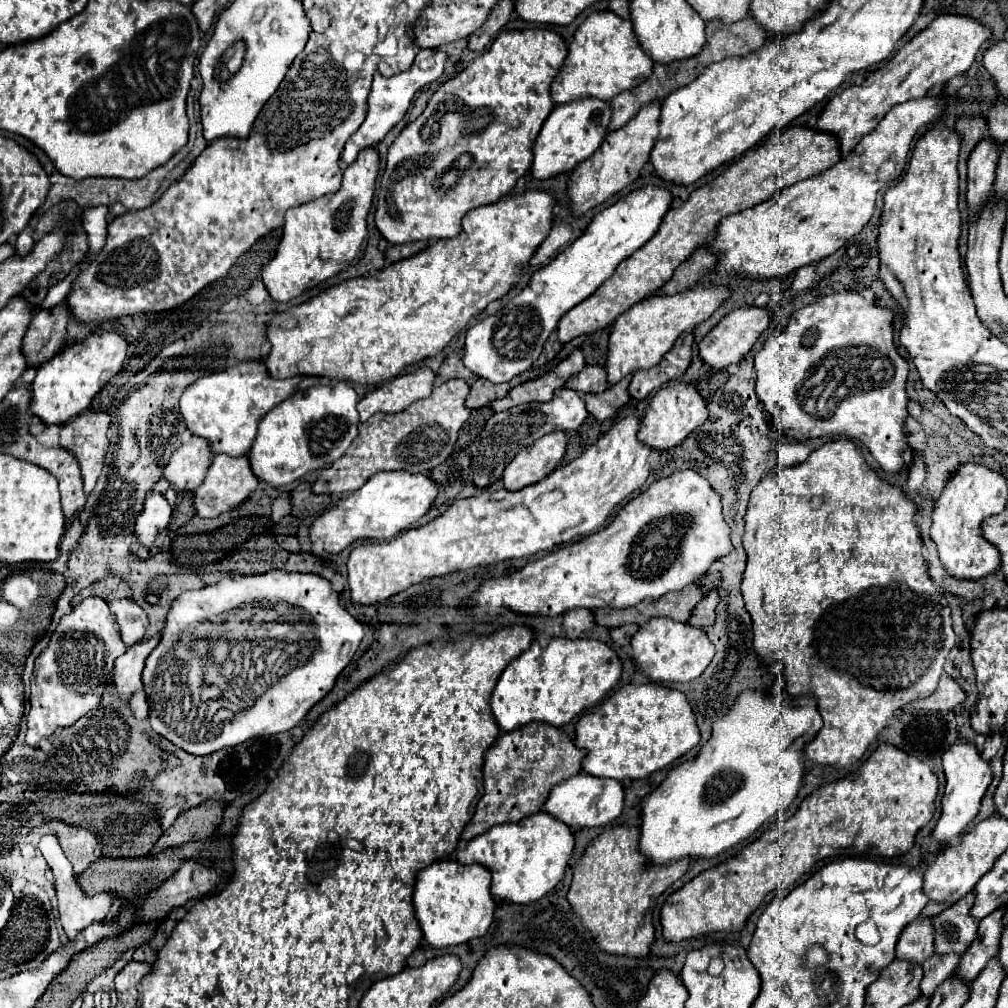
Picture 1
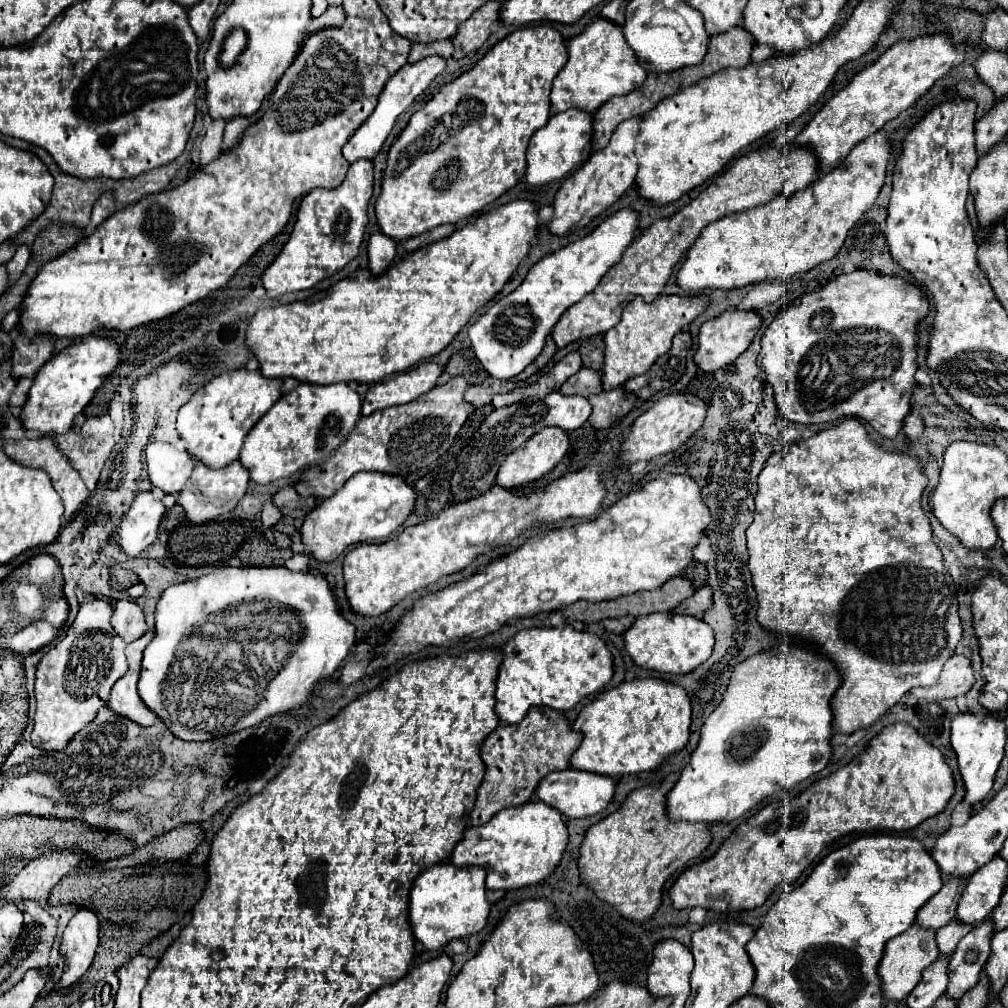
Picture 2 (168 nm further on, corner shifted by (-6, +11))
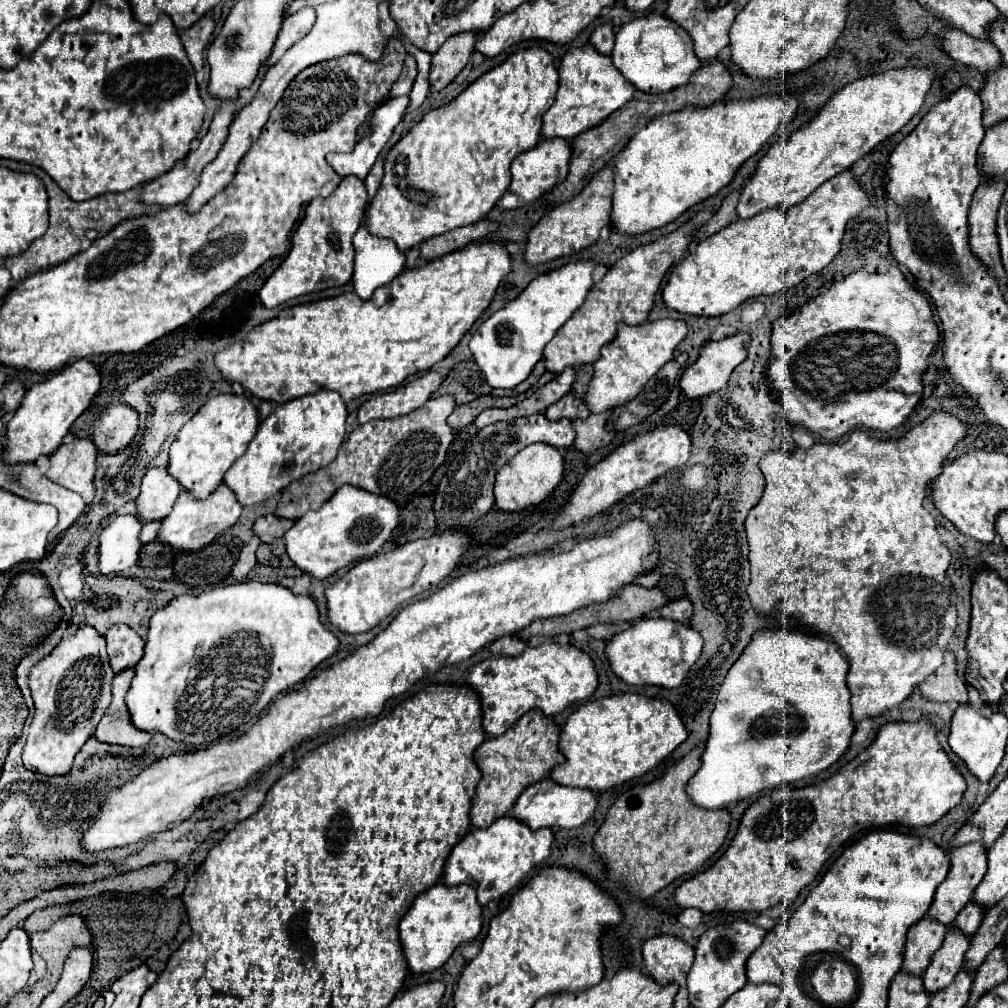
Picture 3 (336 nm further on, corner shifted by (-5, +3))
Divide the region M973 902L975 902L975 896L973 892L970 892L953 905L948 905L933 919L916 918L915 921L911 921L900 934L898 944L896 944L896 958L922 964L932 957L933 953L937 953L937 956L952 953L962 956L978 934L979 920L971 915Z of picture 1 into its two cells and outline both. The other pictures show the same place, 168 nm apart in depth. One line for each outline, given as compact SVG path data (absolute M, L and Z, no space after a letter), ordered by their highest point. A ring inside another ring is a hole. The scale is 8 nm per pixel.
M973 892L968 893L942 913L934 917L933 948L937 956L956 953L962 956L978 934L979 920L971 915L975 902Z
M916 918L900 934L896 944L896 958L922 964L935 953L933 940L933 920Z

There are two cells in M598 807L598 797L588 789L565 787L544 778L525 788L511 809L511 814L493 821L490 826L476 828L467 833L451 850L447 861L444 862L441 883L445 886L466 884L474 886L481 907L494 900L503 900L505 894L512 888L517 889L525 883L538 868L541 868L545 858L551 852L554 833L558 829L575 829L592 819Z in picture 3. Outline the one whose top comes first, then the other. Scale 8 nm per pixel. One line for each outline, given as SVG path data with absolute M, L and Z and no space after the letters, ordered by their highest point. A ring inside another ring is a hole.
M547 777L521 792L520 797L513 804L510 816L519 819L533 831L540 828L575 829L592 819L597 807L598 797L591 790L561 786Z
M512 816L497 818L490 826L467 833L451 850L444 862L441 883L445 886L466 884L474 886L481 907L494 900L503 900L512 888L525 883L551 852L555 830L540 828L533 831Z

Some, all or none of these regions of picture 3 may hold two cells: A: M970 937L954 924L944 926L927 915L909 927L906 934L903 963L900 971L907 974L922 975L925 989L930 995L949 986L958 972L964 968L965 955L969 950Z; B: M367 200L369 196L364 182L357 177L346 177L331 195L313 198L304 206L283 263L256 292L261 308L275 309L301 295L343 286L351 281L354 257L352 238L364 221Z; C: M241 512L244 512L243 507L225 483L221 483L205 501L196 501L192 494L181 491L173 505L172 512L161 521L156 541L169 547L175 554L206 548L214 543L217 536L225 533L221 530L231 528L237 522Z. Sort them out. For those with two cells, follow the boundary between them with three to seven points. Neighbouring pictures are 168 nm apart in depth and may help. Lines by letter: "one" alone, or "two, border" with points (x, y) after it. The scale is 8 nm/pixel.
A: two, border (948, 926), (940, 946), (932, 954), (922, 975)
B: one
C: one

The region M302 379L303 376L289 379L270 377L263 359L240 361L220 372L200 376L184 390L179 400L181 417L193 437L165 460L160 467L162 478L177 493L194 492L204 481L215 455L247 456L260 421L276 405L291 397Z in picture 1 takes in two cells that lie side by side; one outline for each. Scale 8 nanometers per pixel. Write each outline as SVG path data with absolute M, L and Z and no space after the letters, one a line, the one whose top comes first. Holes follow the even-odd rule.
M263 359L240 361L220 372L200 376L188 386L179 400L180 414L193 436L210 443L212 455L247 456L260 421L276 405L291 397L302 379L303 376L289 379L270 377Z
M193 436L165 460L160 467L162 478L170 483L171 489L177 493L194 492L201 485L215 456L209 446L206 439Z

